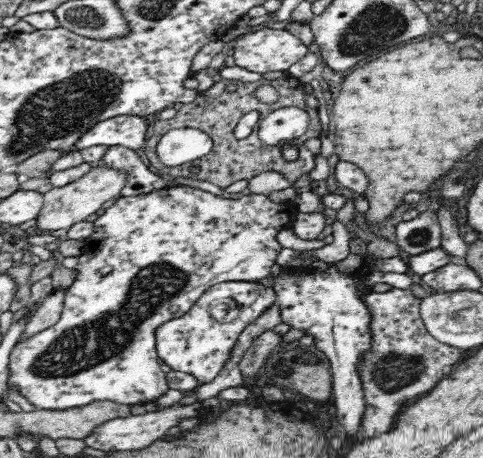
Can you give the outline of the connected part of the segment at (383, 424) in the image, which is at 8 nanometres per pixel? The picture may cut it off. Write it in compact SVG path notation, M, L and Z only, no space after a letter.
M392 287L386 292L376 292L371 290L365 297L370 311L372 311L372 348L365 354L361 368L361 380L365 392L366 409L362 417L362 428L364 434L375 438L379 434L391 430L398 414L417 400L422 395L427 394L436 386L440 378L448 370L446 366L456 364L462 358L462 350L436 340L427 330L421 316L419 315L420 299L414 297L408 289L398 289Z

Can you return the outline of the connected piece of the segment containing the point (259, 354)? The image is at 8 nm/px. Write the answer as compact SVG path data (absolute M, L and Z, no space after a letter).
M270 329L252 341L239 364L243 376L253 377L257 375L258 370L266 365L269 355L276 350L281 336L282 334L271 332Z

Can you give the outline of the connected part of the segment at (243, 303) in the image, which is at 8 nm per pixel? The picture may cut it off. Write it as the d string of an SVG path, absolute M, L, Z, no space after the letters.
M221 282L206 289L182 316L171 318L154 331L157 355L172 370L194 376L199 383L214 381L238 337L277 304L268 282Z

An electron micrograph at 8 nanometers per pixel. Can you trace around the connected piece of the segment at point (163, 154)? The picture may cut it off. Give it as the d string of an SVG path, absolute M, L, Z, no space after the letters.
M174 128L160 138L155 154L165 166L175 167L203 157L212 145L208 134L198 128Z

